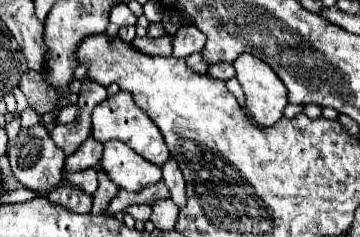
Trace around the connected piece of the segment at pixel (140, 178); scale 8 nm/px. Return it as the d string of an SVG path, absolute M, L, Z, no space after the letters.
M110 140L104 144L104 156L100 166L108 172L114 184L128 192L140 192L150 184L158 184L162 180L162 168L156 164L148 164L144 158L136 156L128 148L128 144L120 144L118 140Z

